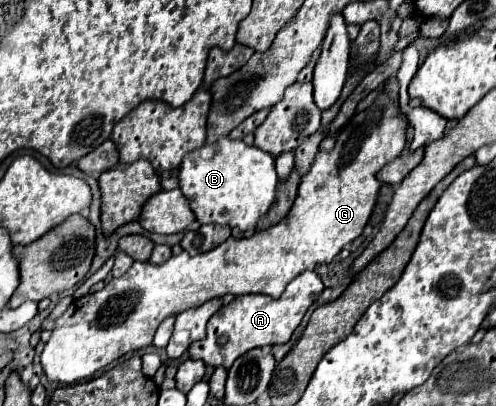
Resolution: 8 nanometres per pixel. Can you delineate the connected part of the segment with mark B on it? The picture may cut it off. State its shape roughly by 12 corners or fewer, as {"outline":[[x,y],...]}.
{"outline":[[232,138],[186,154],[178,186],[200,224],[256,228],[274,156]]}

